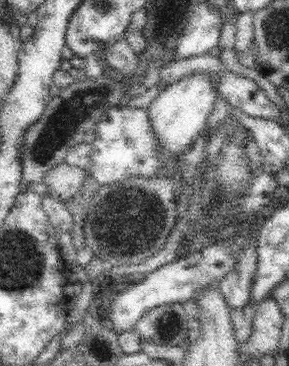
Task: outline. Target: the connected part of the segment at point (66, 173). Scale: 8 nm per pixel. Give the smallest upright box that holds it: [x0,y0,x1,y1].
[41,160,88,204]

